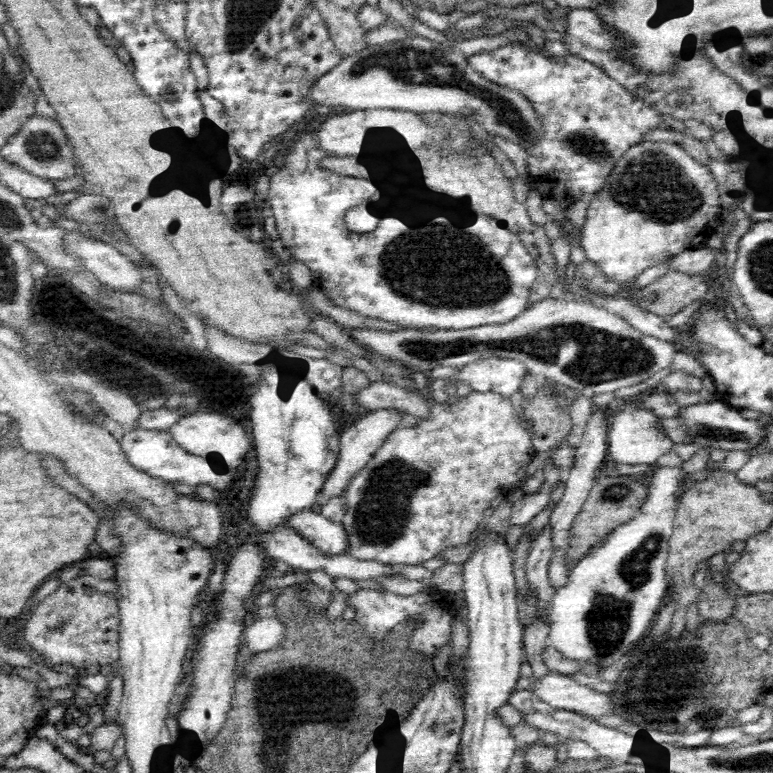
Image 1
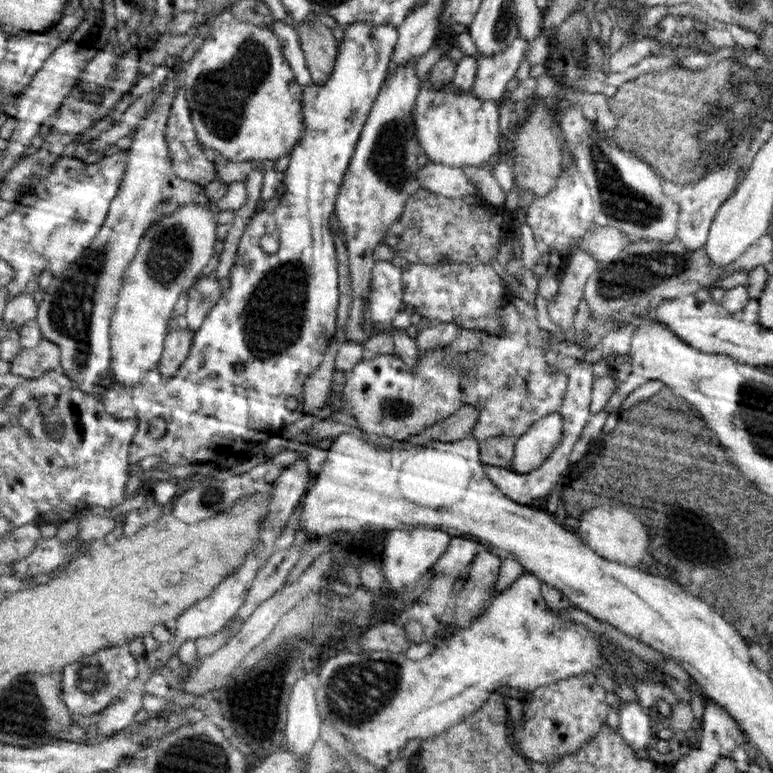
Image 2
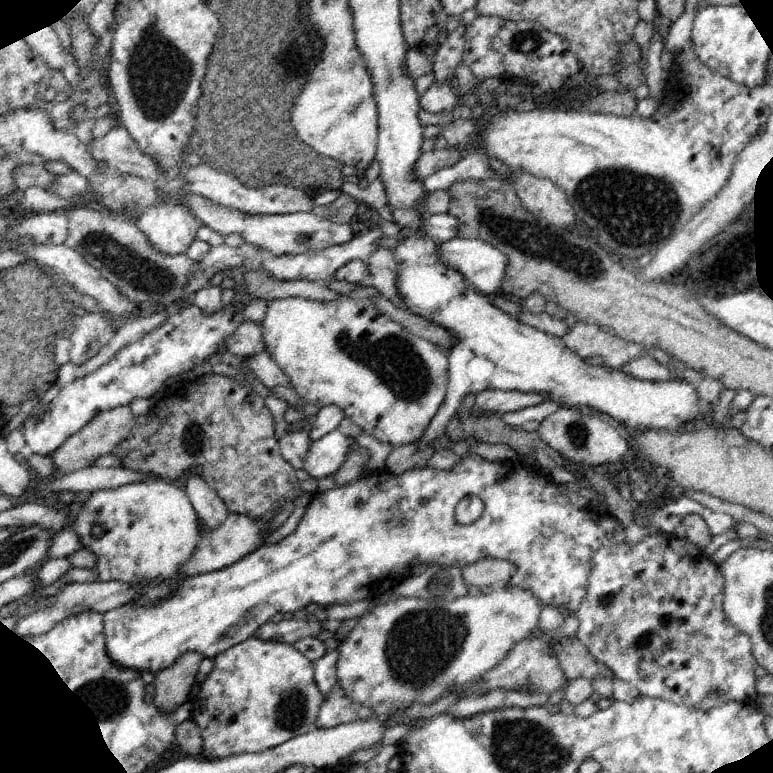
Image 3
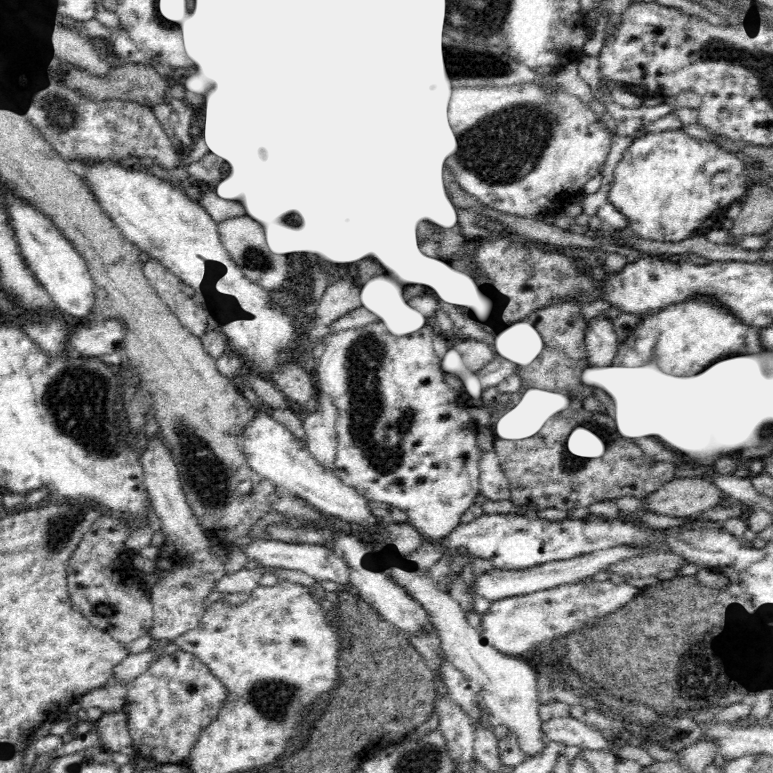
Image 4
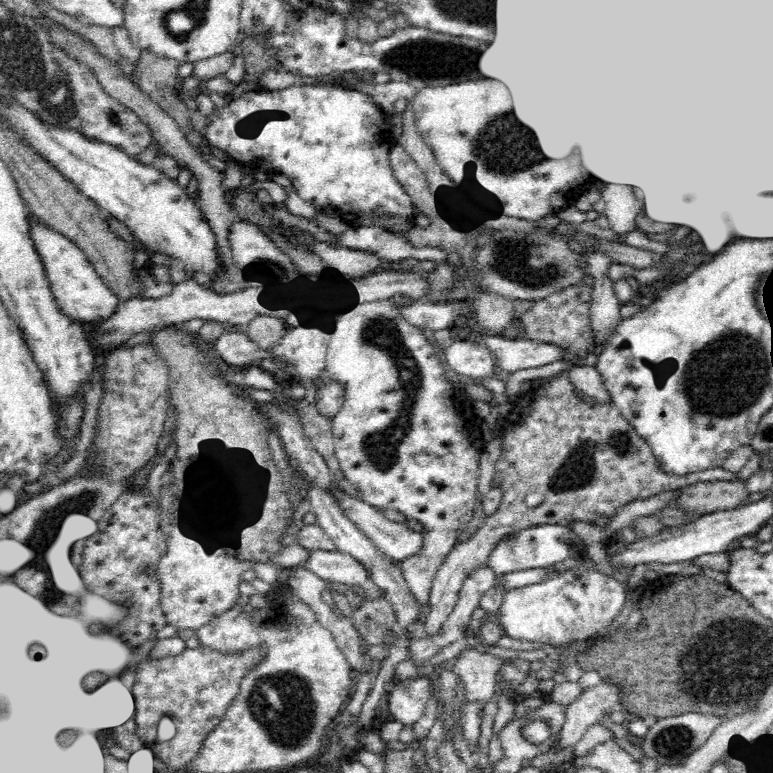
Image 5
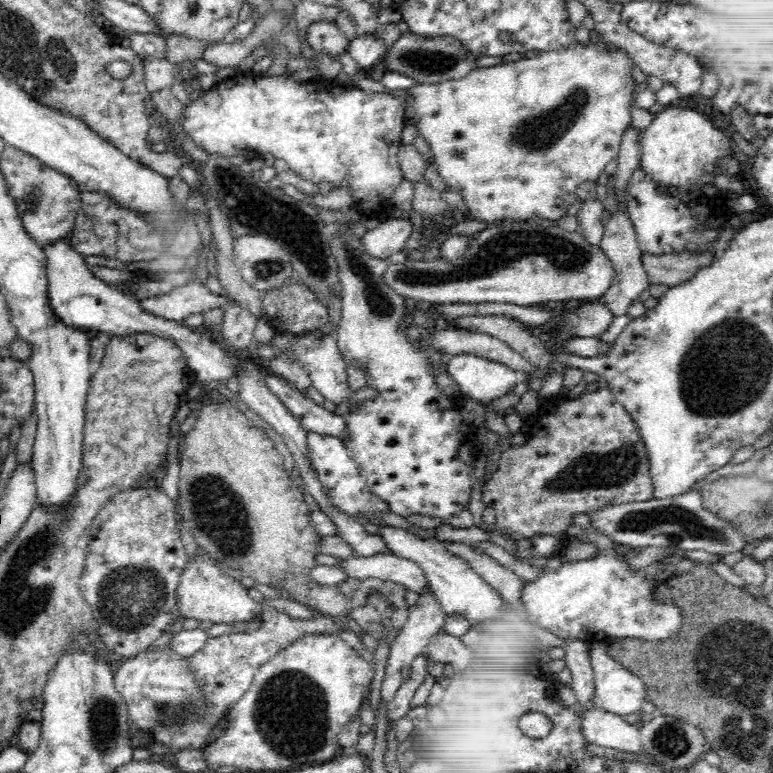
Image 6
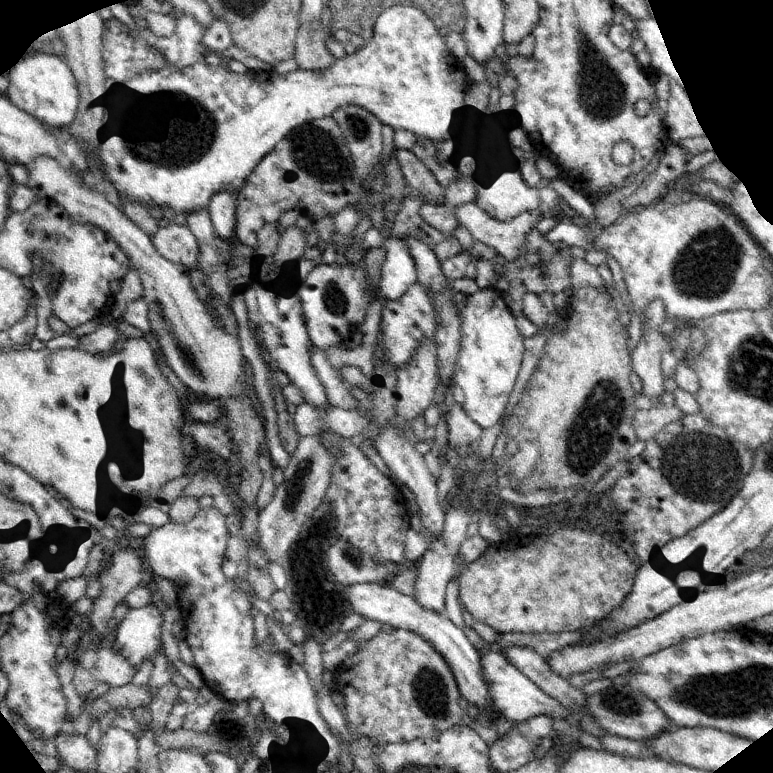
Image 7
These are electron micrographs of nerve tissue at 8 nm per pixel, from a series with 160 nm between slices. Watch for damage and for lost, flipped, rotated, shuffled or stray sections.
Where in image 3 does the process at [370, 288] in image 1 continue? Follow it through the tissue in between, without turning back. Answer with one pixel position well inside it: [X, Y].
[359, 540]

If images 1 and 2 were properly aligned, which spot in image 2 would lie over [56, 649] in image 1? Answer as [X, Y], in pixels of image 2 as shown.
[593, 755]

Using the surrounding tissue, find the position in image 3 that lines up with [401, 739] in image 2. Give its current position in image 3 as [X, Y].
[642, 143]

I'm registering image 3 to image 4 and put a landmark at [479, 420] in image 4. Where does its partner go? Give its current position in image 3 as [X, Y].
[290, 407]

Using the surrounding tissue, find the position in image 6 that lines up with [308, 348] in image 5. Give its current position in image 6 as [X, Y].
[308, 348]

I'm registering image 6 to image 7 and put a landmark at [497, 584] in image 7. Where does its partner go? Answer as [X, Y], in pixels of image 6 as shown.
[162, 358]

